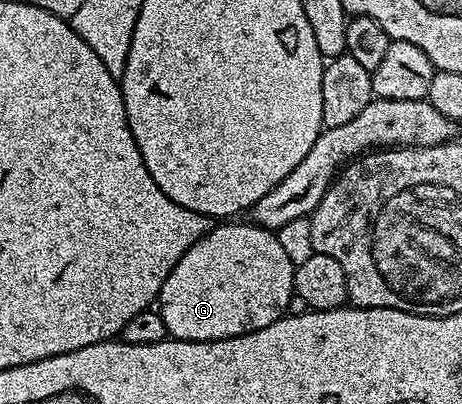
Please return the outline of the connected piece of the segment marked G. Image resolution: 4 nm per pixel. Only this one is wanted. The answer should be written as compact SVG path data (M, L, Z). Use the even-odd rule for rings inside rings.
M224 221L221 227L213 226L208 234L192 246L174 265L170 277L160 290L158 310L162 321L166 321L169 336L186 341L213 343L216 339L229 339L258 329L274 325L287 309L287 302L293 295L290 257L278 245L278 237L267 227L258 227L251 221Z

